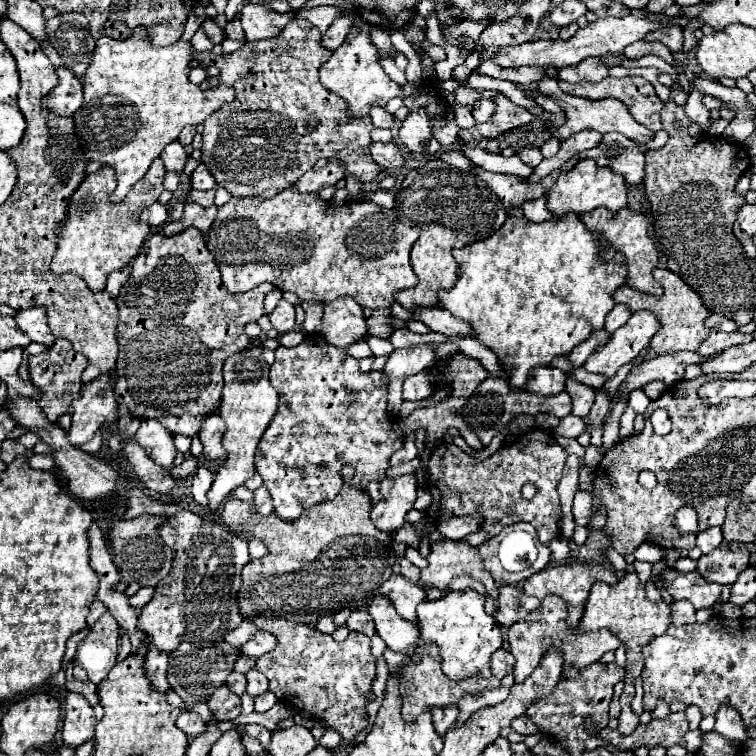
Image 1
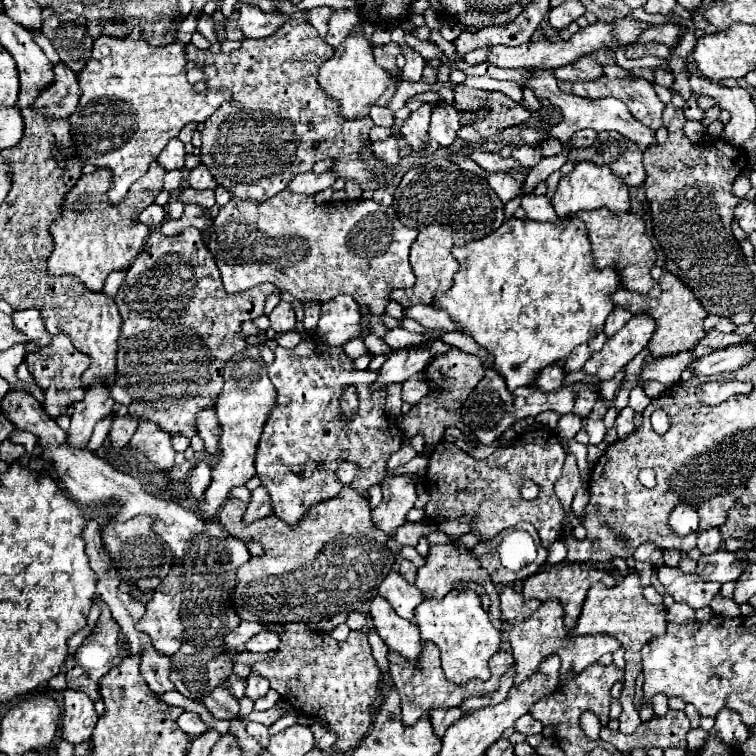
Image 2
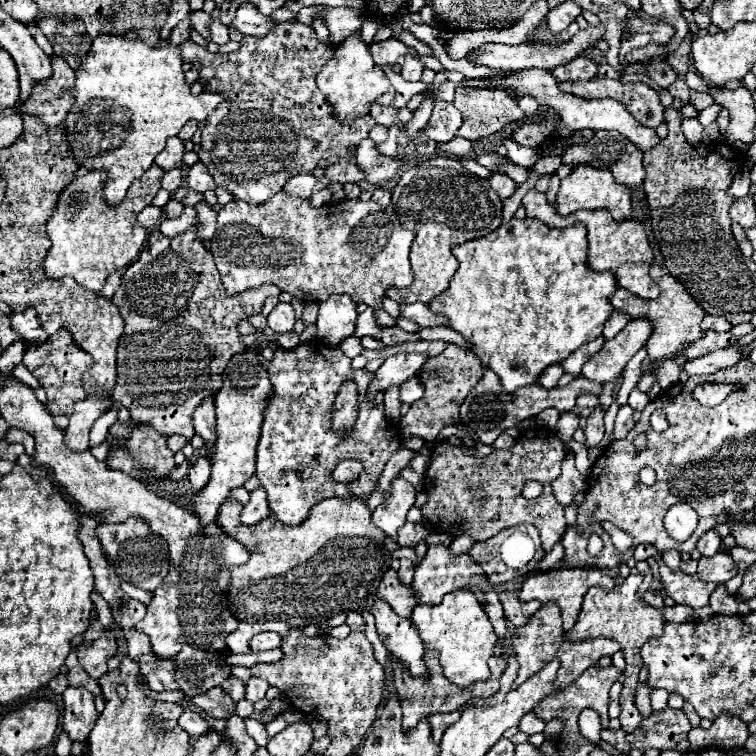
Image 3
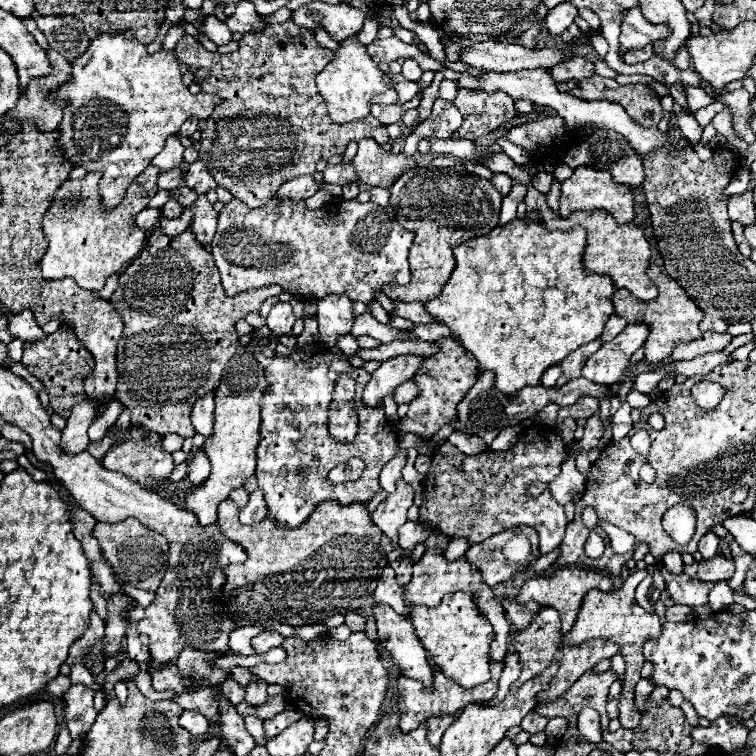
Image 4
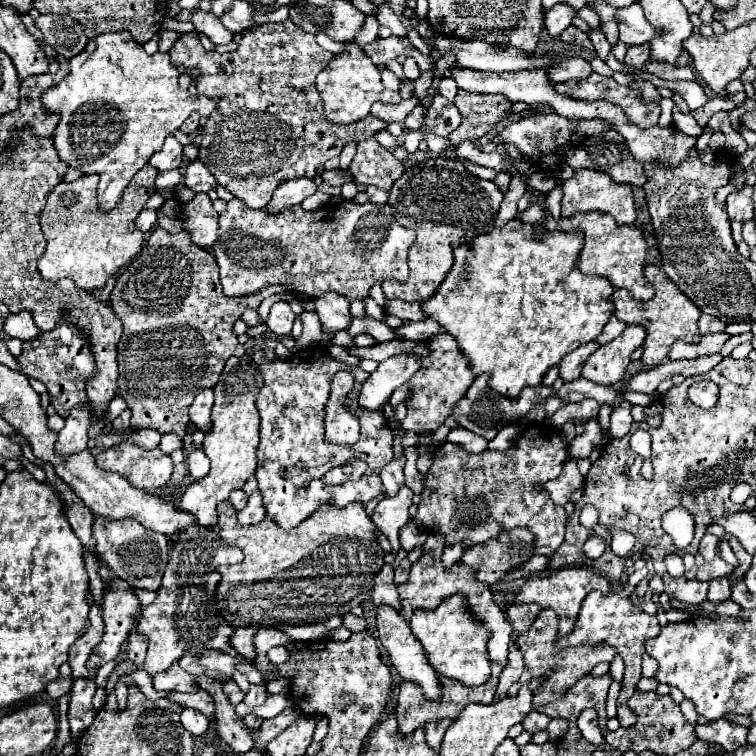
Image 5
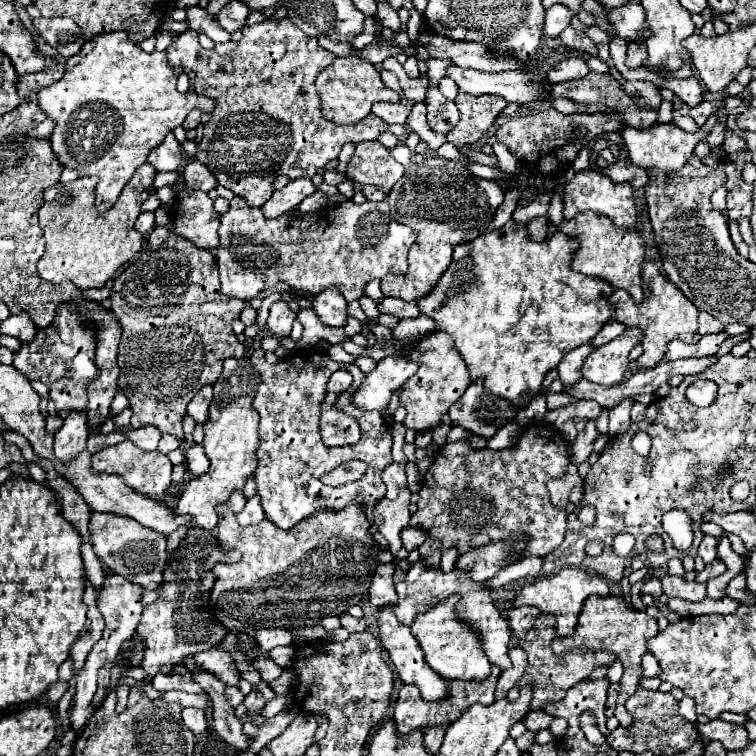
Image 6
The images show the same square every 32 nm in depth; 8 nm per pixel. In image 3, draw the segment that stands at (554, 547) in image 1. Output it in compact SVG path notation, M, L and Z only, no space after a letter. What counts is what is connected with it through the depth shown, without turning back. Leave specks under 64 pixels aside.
M557 543L538 563L538 570L545 571L553 568L564 556L564 548L561 543Z

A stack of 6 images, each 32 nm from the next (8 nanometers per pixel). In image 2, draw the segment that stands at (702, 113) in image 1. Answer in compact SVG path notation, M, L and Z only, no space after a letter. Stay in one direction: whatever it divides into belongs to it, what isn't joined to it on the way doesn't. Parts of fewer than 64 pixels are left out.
M692 94L692 96L688 98L686 106L684 106L686 118L688 118L688 120L698 120L698 122L702 122L702 120L704 120L704 112L706 112L706 110L702 110L702 108L698 106L698 94Z

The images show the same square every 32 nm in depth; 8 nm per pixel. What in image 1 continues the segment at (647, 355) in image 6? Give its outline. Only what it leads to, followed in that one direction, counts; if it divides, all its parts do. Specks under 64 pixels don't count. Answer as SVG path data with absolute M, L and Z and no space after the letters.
M656 270L656 278L660 278L664 294L662 298L656 298L646 292L638 292L630 286L622 286L614 292L614 300L620 304L626 304L632 312L636 310L650 310L662 324L658 336L652 338L650 348L658 354L662 352L678 352L678 350L696 350L700 344L708 338L708 328L704 326L704 320L708 316L708 308L704 308L704 302L700 300L700 294L688 286L680 276L676 276L670 270Z

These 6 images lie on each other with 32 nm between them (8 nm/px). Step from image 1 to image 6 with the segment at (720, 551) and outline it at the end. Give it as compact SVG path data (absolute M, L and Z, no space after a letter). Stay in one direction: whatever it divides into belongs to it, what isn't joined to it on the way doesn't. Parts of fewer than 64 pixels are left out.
M716 558L712 564L706 564L706 568L702 572L698 572L696 580L698 582L708 582L710 578L716 578L716 576L720 576L724 572L726 572L726 564L720 558Z

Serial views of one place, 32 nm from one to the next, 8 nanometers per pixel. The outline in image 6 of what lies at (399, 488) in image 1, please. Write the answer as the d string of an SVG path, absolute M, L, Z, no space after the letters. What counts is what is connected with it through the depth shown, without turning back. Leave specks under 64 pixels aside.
M404 488L404 492L400 492L400 496L396 500L382 498L374 508L374 524L376 524L378 532L390 542L392 556L396 556L398 550L402 548L400 532L410 522L410 512L408 512L410 496L412 496L412 492L408 488Z

